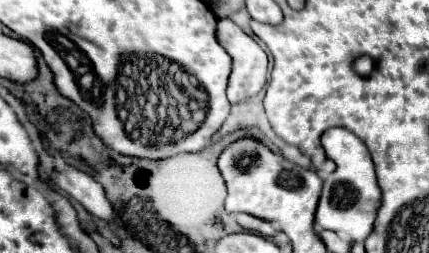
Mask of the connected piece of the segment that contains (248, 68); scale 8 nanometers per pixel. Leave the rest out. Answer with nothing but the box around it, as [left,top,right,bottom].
[217,19,265,105]

